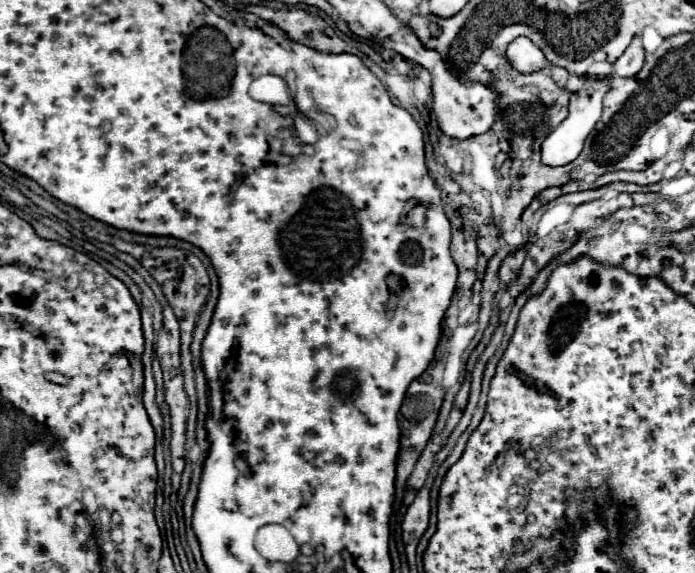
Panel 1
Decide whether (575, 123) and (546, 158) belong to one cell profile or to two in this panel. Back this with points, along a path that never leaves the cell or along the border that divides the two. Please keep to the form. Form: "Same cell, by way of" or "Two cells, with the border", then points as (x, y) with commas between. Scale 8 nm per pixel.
Same cell, by way of (564, 141)

